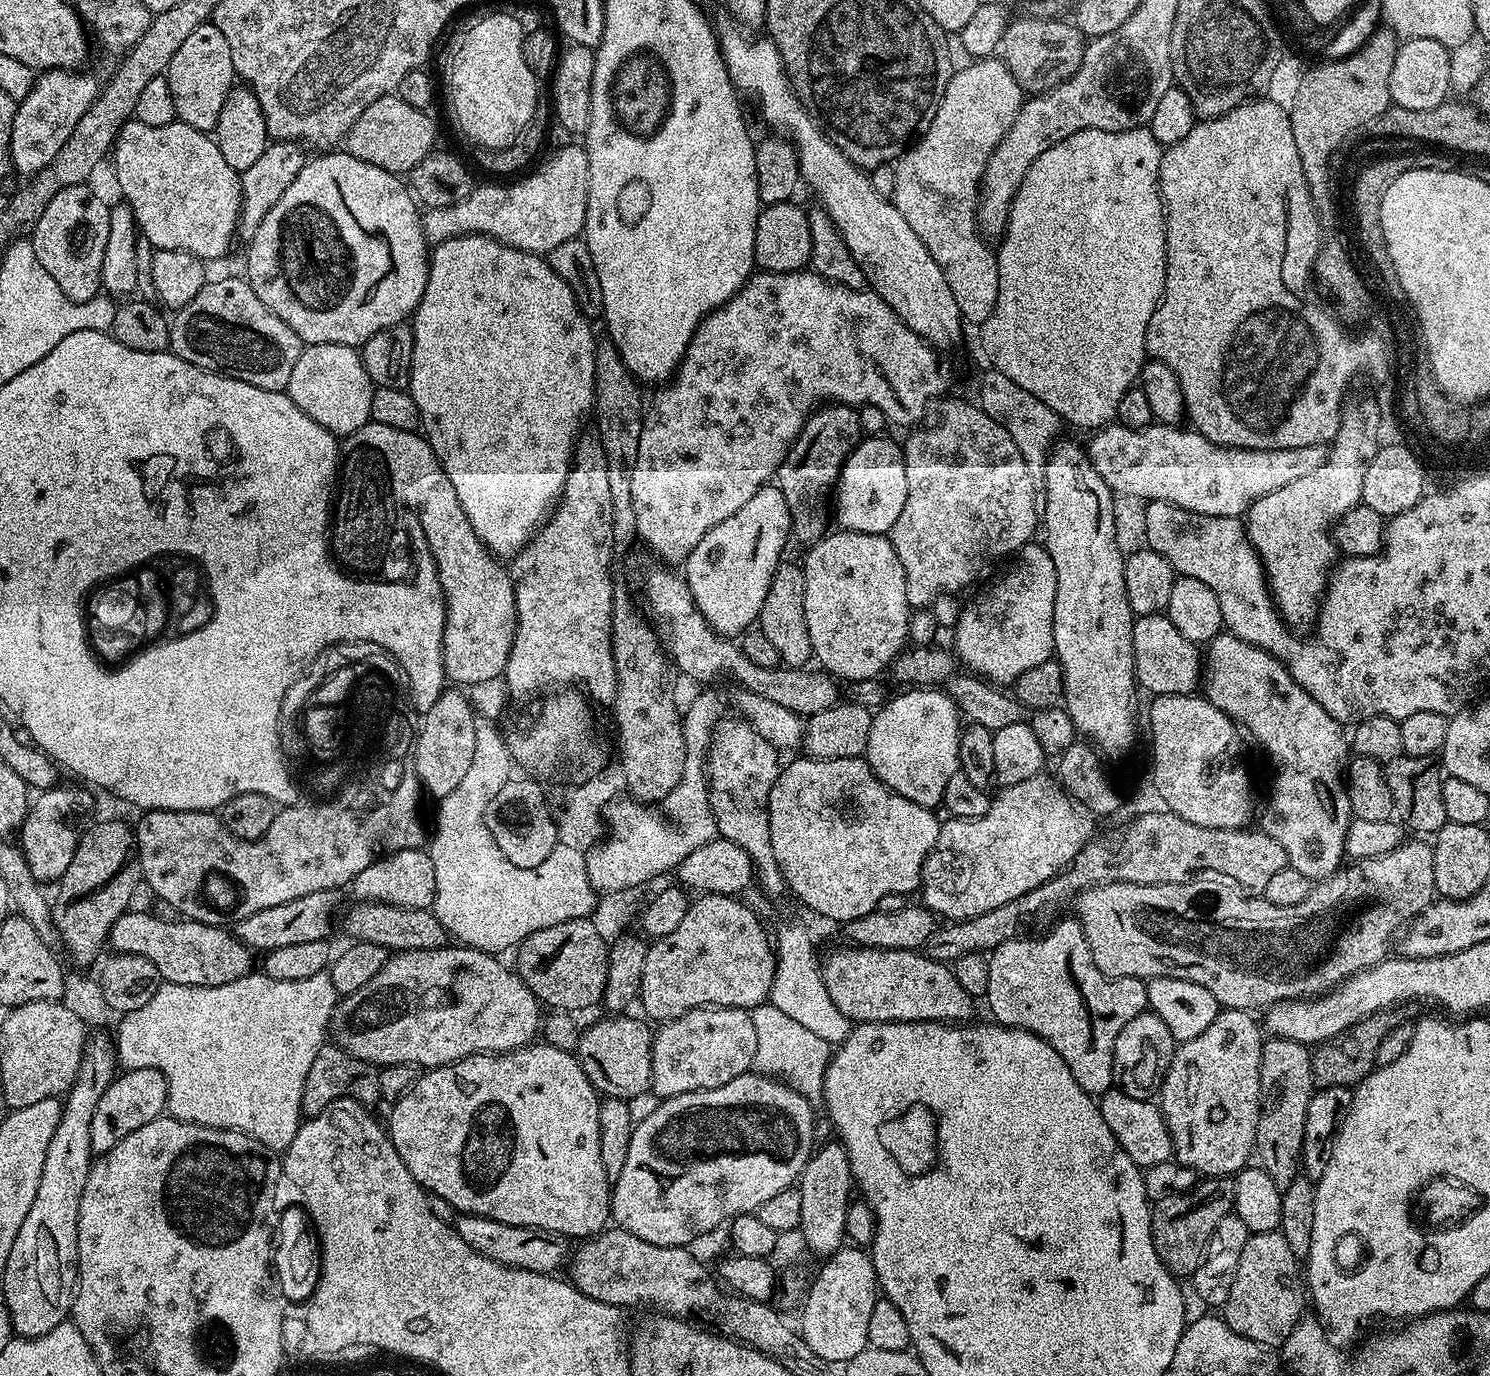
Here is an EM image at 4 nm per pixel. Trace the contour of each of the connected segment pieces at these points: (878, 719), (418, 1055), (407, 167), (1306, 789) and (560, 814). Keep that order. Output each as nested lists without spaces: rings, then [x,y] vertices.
[[[916,686],[911,690],[904,690],[901,696],[893,698],[889,704],[884,704],[872,718],[870,726],[870,738],[868,739],[868,751],[866,759],[869,766],[872,767],[872,775],[877,776],[888,789],[896,792],[902,798],[910,798],[910,802],[918,802],[918,806],[923,808],[939,809],[944,803],[944,795],[946,794],[946,782],[950,782],[950,778],[954,778],[954,774],[960,771],[960,738],[962,735],[962,715],[957,708],[955,702],[943,690],[937,690],[932,686]]]
[[[445,946],[434,950],[414,950],[413,952],[397,952],[389,955],[387,962],[378,970],[362,990],[343,997],[332,1011],[330,1025],[331,1039],[342,1050],[346,1050],[354,1058],[364,1060],[367,1064],[387,1066],[390,1064],[415,1064],[421,1069],[441,1068],[444,1064],[452,1064],[455,1060],[465,1060],[467,1056],[481,1054],[503,1054],[512,1052],[515,1048],[526,1048],[541,1035],[542,1005],[534,993],[524,984],[519,975],[511,967],[503,964],[503,959],[497,958],[491,952],[479,952],[477,948],[467,946]]]
[[[388,93],[358,116],[358,121],[345,136],[345,151],[359,161],[370,162],[387,172],[406,174],[435,147],[436,126],[428,115],[427,111],[403,102],[399,95]]]
[[[1221,631],[1219,636],[1214,637],[1206,648],[1206,684],[1208,680],[1208,692],[1206,698],[1218,710],[1222,710],[1237,725],[1243,726],[1248,732],[1268,751],[1268,760],[1272,763],[1272,768],[1276,771],[1276,777],[1272,780],[1272,797],[1268,800],[1268,805],[1264,808],[1264,813],[1259,813],[1258,828],[1259,831],[1265,832],[1270,838],[1274,838],[1274,842],[1278,842],[1278,846],[1284,848],[1284,855],[1287,863],[1294,870],[1298,870],[1298,874],[1306,874],[1306,878],[1313,882],[1325,880],[1327,876],[1333,876],[1334,873],[1340,871],[1346,860],[1346,845],[1348,842],[1348,827],[1352,825],[1353,814],[1350,806],[1350,798],[1348,797],[1348,786],[1346,783],[1345,772],[1350,759],[1350,740],[1346,735],[1346,728],[1341,721],[1334,719],[1330,714],[1326,714],[1326,710],[1322,710],[1322,706],[1318,706],[1318,702],[1314,702],[1314,698],[1310,698],[1304,690],[1302,690],[1298,682],[1294,682],[1294,678],[1285,668],[1281,660],[1270,655],[1265,648],[1259,648],[1253,644],[1242,642],[1242,638],[1233,636],[1231,632]]]
[[[617,755],[594,776],[580,783],[578,786],[562,788],[551,793],[549,808],[554,818],[556,841],[566,846],[574,846],[581,850],[593,847],[599,841],[599,834],[604,827],[604,813],[607,806],[620,795],[628,793],[632,788],[628,783],[627,768],[623,759]]]

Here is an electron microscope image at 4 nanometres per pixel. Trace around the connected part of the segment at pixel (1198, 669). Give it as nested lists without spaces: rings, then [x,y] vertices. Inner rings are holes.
[[[1155,612],[1145,616],[1135,617],[1132,621],[1134,630],[1134,670],[1136,682],[1141,689],[1144,688],[1152,696],[1165,696],[1166,694],[1193,695],[1197,691],[1196,683],[1202,680],[1202,652],[1197,645],[1190,643],[1178,630],[1174,630],[1174,622],[1164,612]]]

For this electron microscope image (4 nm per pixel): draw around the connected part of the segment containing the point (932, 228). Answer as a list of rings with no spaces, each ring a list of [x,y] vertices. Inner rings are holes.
[[[976,58],[966,65],[960,71],[953,71],[950,82],[946,86],[946,90],[940,99],[940,105],[936,108],[936,113],[932,116],[932,121],[928,123],[928,129],[909,147],[908,151],[895,161],[896,181],[894,182],[894,194],[891,199],[896,205],[896,209],[902,214],[902,218],[906,218],[906,222],[912,229],[914,234],[918,234],[918,238],[922,238],[922,246],[926,246],[926,250],[930,250],[930,258],[934,258],[934,262],[938,262],[938,266],[942,266],[942,274],[946,274],[946,282],[950,286],[950,294],[954,294],[954,302],[958,302],[958,310],[965,321],[974,322],[973,325],[979,326],[990,318],[990,314],[994,314],[994,306],[998,302],[998,266],[996,265],[996,252],[994,251],[987,239],[981,236],[980,229],[976,226],[976,205],[980,195],[980,179],[984,176],[984,167],[988,164],[988,159],[992,157],[992,151],[998,146],[998,142],[1002,142],[1002,138],[1010,130],[1016,115],[1026,99],[1026,93],[1020,87],[1020,83],[1014,78],[1014,74],[1010,74],[1010,70],[1005,66],[1004,61],[999,58]]]

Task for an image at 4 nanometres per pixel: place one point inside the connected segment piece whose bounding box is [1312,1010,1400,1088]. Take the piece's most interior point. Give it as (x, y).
(1343, 1062)

